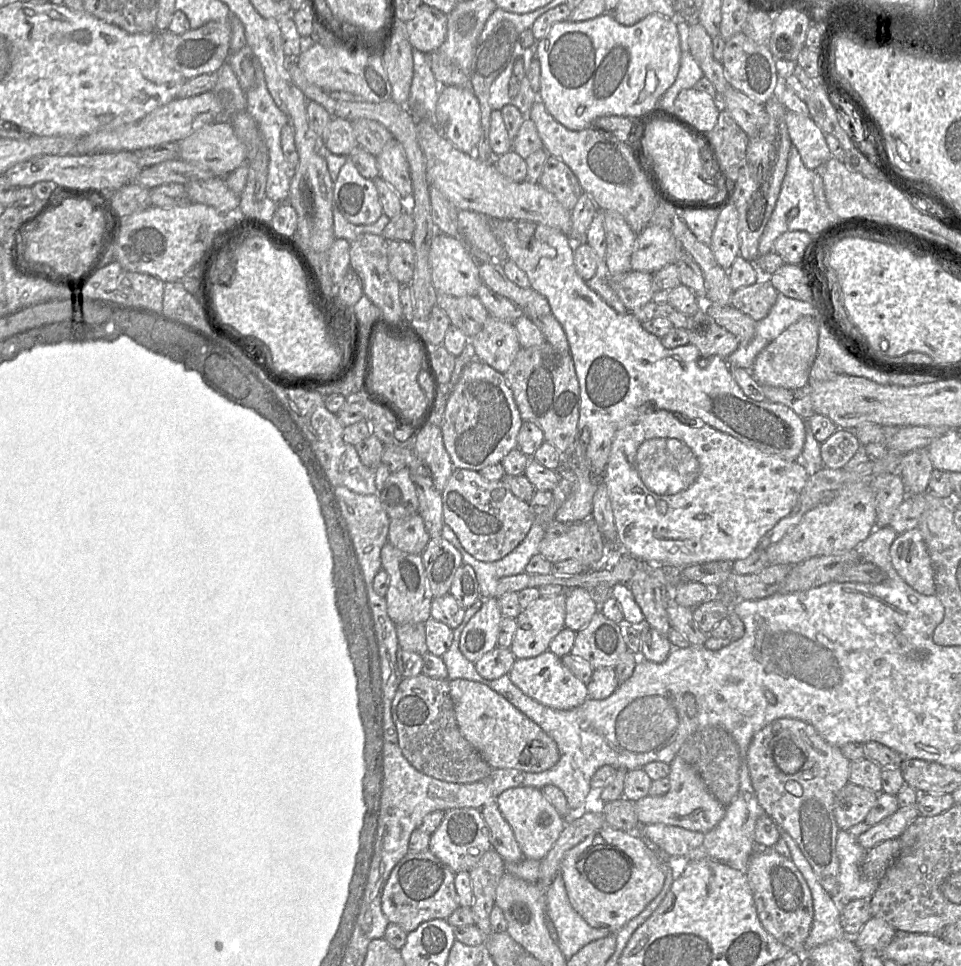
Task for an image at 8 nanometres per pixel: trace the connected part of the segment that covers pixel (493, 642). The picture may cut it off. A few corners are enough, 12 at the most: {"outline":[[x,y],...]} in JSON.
{"outline":[[496,597],[464,627],[459,648],[477,662],[497,646],[503,615]]}

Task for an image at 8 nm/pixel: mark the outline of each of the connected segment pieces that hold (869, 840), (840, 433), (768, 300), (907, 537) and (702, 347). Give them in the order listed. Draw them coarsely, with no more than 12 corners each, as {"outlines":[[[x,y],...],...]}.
{"outlines":[[[918,803],[894,814],[857,837],[870,850],[897,839],[919,814]],[[838,428],[820,445],[824,467],[842,469],[861,444]],[[769,277],[733,290],[731,305],[758,322],[777,299]],[[918,528],[898,534],[892,565],[923,595],[935,595],[932,563]],[[703,307],[688,316],[689,343],[726,359],[740,345]]]}

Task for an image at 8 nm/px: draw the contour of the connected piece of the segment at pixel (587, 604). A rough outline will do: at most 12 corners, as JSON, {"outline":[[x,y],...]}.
{"outline":[[581,587],[566,591],[564,625],[575,632],[600,609]]}

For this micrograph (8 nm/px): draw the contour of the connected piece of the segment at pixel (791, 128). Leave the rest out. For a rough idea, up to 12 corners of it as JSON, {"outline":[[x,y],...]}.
{"outline":[[786,111],[791,143],[807,168],[831,157],[825,133],[810,115]]}

